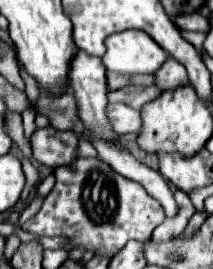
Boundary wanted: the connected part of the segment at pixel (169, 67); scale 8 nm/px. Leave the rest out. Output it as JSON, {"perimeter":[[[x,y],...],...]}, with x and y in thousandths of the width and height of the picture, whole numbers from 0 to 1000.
{"perimeter":[[[784,216],[784,230],[728,275],[728,312],[765,335],[812,335],[812,327],[878,320],[887,290],[878,290],[878,268],[869,268],[850,230]]]}

